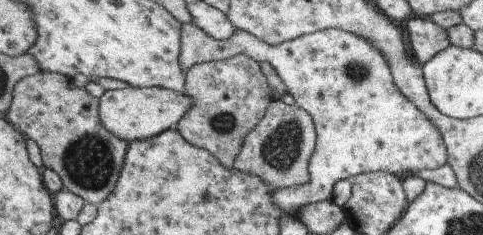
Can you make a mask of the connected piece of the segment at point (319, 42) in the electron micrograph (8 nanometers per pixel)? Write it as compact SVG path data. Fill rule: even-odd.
M186 22L183 24L182 40L183 52L180 56L180 63L183 66L185 73L190 72L196 64L227 60L240 54L250 56L253 60L256 60L260 63L270 62L274 66L274 69L276 69L276 71L280 74L280 77L284 80L284 83L286 83L288 86L287 91L294 97L296 103L308 111L310 115L312 115L317 131L317 144L309 163L309 172L311 175L310 181L307 184L301 186L294 186L293 188L284 188L283 190L278 190L275 193L276 205L279 205L288 214L297 215L301 207L304 207L305 205L332 200L333 189L340 180L351 180L352 178L358 177L360 174L379 171L400 174L401 176L418 175L418 173L424 171L425 169L439 168L447 161L446 145L444 145L440 129L438 129L436 125L432 123L431 119L427 117L427 114L418 109L409 98L404 97L403 92L396 85L391 66L387 62L388 59L386 59L382 53L380 53L380 51L378 51L378 49L372 45L372 43L366 41L366 39L361 38L360 36L357 36L355 33L350 33L348 30L338 28L328 28L319 32L314 32L294 38L293 40L288 40L287 42L279 43L278 45L270 45L268 42L262 41L260 38L252 35L252 33L249 31L238 28L235 29L232 37L229 37L225 40L219 40L215 37L212 37L209 33L206 33L206 31L203 29L200 29L200 27L198 27L194 22Z

